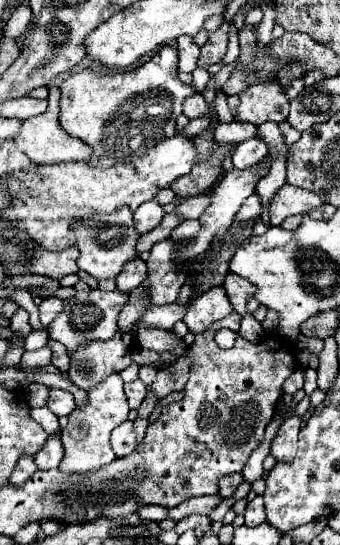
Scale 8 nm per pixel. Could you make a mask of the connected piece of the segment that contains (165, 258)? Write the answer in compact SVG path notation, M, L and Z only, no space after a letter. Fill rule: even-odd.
M167 239L151 249L151 257L147 261L151 305L159 307L175 303L179 289L187 279L185 271L181 271L181 263L173 263L173 251L177 251L177 245L179 243L173 243L173 239Z

